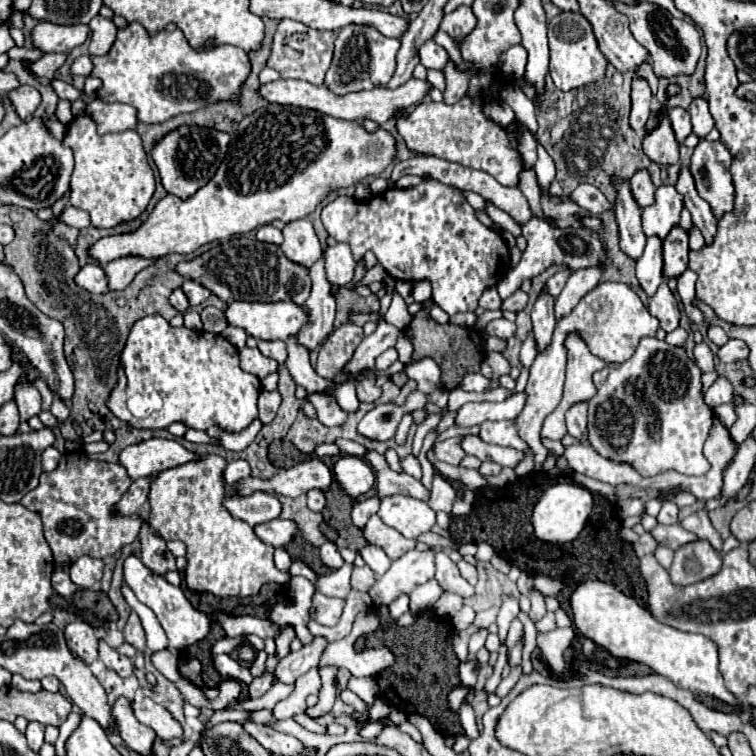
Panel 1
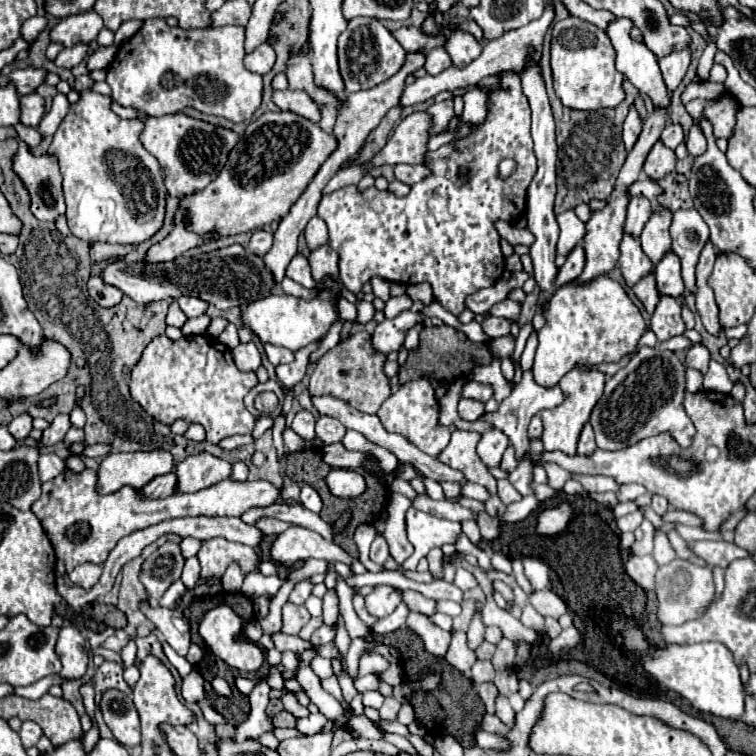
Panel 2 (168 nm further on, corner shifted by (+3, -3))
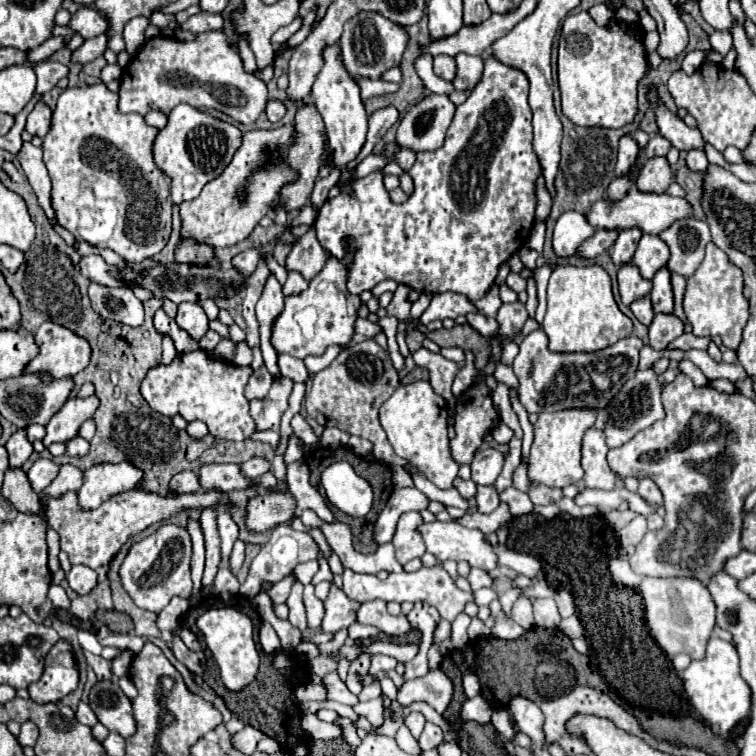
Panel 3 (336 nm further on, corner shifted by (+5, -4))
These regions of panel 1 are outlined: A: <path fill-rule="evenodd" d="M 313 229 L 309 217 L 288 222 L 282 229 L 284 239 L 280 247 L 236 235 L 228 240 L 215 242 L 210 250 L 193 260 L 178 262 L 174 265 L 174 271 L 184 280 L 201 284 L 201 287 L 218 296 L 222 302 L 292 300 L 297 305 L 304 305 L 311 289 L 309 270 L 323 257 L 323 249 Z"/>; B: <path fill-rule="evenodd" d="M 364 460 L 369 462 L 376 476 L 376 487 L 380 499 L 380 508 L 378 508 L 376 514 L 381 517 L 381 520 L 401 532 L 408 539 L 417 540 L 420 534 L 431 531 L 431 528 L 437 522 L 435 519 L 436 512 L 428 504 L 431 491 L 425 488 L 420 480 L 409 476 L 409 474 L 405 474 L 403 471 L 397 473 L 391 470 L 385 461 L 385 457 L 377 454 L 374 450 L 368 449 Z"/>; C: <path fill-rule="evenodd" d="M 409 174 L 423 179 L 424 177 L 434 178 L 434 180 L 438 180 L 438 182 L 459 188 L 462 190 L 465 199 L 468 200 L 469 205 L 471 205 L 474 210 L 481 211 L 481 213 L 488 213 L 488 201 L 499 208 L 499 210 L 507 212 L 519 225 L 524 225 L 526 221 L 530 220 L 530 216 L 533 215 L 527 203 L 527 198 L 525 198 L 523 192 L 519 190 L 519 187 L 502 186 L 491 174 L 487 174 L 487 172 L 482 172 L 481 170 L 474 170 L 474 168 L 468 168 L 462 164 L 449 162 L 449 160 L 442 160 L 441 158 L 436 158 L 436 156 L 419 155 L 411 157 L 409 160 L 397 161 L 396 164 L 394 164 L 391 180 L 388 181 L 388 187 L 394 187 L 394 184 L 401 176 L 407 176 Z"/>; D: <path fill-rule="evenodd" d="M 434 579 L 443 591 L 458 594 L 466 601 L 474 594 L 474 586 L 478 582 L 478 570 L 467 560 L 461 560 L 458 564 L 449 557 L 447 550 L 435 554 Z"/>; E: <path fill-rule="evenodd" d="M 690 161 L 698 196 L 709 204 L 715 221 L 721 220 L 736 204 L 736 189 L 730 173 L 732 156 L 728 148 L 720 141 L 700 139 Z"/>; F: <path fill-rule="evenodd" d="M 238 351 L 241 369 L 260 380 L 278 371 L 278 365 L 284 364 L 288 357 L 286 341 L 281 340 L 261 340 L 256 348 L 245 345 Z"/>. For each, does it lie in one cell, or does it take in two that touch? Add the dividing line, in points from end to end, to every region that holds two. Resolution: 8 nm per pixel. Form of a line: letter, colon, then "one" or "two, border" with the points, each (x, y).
A: two, border (280, 247), (282, 253), (288, 259), (298, 263), (308, 271)
B: two, border (380, 499), (387, 495), (400, 493), (427, 502)
C: two, border (462, 191), (474, 191), (486, 201)
D: two, border (457, 564), (460, 575), (473, 586)
E: one
F: two, border (258, 346), (265, 355), (271, 357), (278, 364)

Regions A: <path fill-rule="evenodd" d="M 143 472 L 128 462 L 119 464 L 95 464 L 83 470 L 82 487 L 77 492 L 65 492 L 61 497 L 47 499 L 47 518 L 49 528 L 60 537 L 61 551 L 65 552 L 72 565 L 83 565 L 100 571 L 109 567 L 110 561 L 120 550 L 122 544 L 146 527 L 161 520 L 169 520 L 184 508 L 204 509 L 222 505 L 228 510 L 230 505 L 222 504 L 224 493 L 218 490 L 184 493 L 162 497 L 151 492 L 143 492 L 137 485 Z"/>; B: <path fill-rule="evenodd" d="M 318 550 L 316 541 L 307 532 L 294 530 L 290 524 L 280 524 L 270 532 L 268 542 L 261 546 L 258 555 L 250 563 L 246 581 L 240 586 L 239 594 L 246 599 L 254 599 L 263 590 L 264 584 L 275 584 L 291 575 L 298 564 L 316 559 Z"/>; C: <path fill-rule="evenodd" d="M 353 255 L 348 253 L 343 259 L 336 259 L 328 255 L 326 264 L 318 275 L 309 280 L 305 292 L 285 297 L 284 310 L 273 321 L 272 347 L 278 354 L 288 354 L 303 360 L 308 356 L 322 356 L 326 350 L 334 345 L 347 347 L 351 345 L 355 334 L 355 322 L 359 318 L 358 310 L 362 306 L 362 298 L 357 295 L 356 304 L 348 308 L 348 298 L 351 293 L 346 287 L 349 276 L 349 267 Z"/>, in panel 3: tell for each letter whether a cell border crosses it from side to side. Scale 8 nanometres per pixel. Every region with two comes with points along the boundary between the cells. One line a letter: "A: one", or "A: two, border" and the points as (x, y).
A: two, border (137, 488), (132, 487), (116, 493), (99, 506), (86, 510), (78, 505), (77, 492)
B: one
C: one

